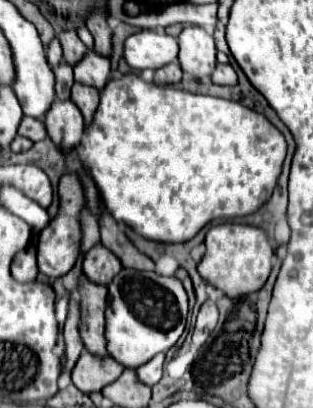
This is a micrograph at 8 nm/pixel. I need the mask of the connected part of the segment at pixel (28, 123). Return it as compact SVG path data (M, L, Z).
M24 117L18 127L18 133L32 139L32 141L42 141L46 137L46 127L42 121L38 121L34 117Z

